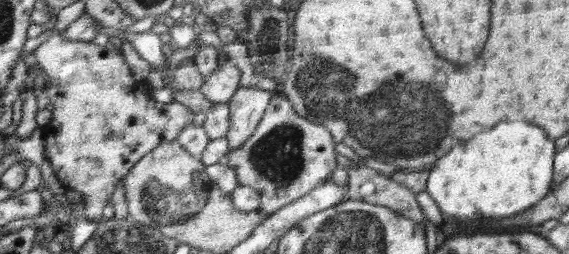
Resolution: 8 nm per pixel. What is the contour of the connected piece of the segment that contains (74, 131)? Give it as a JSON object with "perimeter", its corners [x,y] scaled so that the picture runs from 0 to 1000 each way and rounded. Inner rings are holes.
{"perimeter":[[[111,122],[102,130],[102,138],[91,138],[84,161],[76,169],[60,209],[67,236],[67,252],[77,268],[81,295],[84,299],[83,307],[86,311],[86,327],[83,335],[83,366],[90,409],[93,409],[97,421],[91,437],[93,469],[81,496],[84,516],[84,630],[97,673],[97,685],[116,740],[141,748],[141,756],[146,756],[149,768],[153,768],[153,815],[146,835],[149,854],[156,858],[156,866],[170,866],[170,874],[178,874],[186,823],[195,811],[197,772],[204,764],[204,732],[207,732],[209,717],[218,709],[218,701],[228,685],[230,669],[236,665],[237,654],[243,650],[260,602],[265,602],[271,587],[278,583],[278,575],[288,563],[306,555],[308,543],[313,539],[320,520],[320,512],[327,504],[327,496],[337,488],[337,469],[341,465],[343,441],[337,441],[336,425],[323,417],[322,406],[304,398],[292,413],[274,402],[274,394],[267,386],[265,350],[260,339],[257,343],[257,362],[250,354],[250,362],[243,370],[243,323],[236,315],[236,283],[232,283],[228,252],[221,244],[221,228],[218,228],[218,217],[213,213],[211,197],[190,197],[190,189],[185,189],[183,181],[172,181],[172,173],[165,173],[163,161],[127,161],[127,154],[120,154],[116,126]]]}

